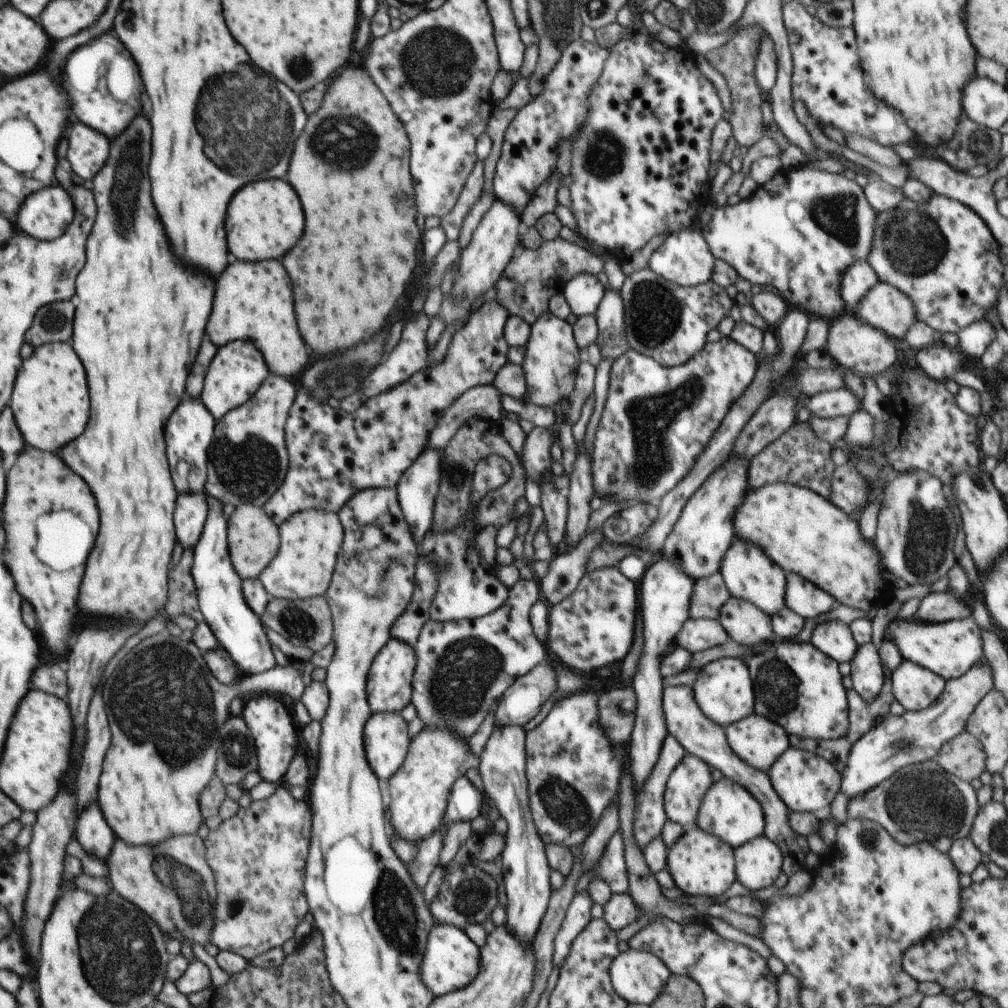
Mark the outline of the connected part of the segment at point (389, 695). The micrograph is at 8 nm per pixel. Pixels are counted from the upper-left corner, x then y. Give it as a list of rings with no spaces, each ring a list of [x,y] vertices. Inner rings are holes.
[[[391,638],[376,654],[366,678],[366,698],[372,714],[398,714],[411,703],[412,678],[416,668],[414,647],[397,638]]]

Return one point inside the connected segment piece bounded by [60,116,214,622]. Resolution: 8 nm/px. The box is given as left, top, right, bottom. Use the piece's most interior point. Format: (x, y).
(140, 318)

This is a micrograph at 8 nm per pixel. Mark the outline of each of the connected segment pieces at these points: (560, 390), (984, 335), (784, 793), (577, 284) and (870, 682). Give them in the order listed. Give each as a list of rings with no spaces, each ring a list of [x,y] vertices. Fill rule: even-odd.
[[[546,312],[538,316],[538,320],[530,326],[530,338],[525,348],[525,358],[521,366],[528,388],[527,400],[537,406],[553,408],[557,402],[570,397],[574,390],[576,370],[581,362],[571,325]]]
[[[990,320],[975,321],[957,333],[959,350],[968,357],[981,358],[986,348],[996,338],[996,328]]]
[[[789,747],[767,773],[774,791],[789,811],[810,812],[819,820],[832,814],[832,802],[840,791],[841,774],[830,762],[803,749]]]
[[[578,274],[565,285],[563,296],[576,317],[596,313],[600,300],[603,300],[605,288],[592,274]]]
[[[872,643],[860,645],[850,661],[850,666],[853,690],[856,690],[858,696],[862,696],[862,700],[866,702],[876,700],[885,682],[878,646]]]

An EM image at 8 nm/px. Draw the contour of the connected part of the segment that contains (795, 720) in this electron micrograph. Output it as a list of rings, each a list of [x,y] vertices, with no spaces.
[[[728,637],[723,645],[692,655],[690,669],[702,669],[722,658],[740,658],[746,662],[752,678],[754,715],[778,724],[790,737],[836,740],[846,736],[849,710],[839,664],[816,650],[810,642],[788,642],[775,637],[754,647],[742,646]]]

